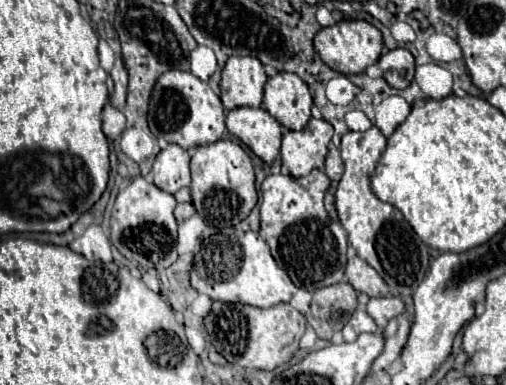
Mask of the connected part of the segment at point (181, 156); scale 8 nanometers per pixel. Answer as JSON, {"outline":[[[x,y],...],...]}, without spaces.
{"outline":[[[168,144],[154,160],[152,178],[160,190],[170,194],[190,186],[190,154],[178,144]]]}

